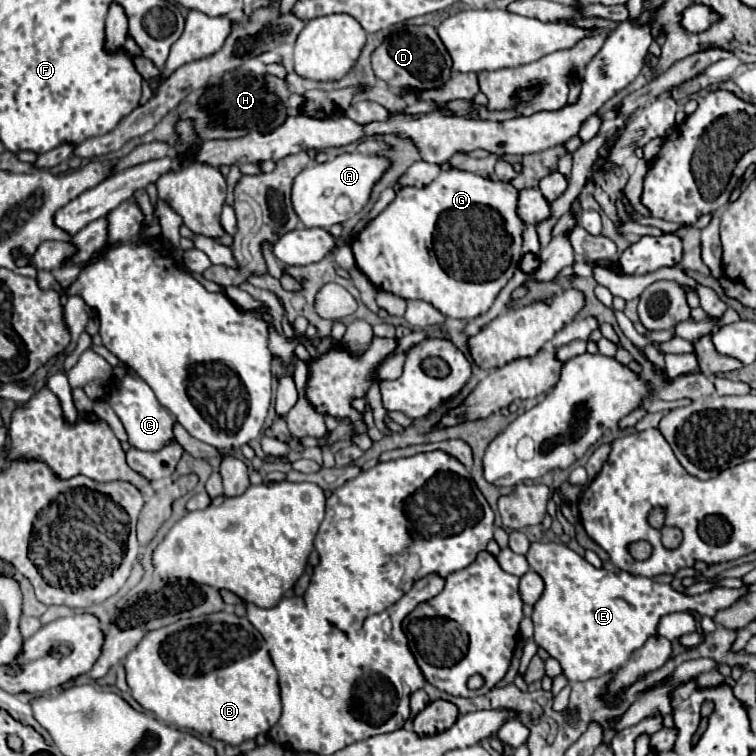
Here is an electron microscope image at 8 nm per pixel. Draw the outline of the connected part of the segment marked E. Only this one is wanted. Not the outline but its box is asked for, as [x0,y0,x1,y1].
[525,541,749,683]

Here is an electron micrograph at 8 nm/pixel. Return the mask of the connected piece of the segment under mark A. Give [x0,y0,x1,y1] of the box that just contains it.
[291,153,391,227]

